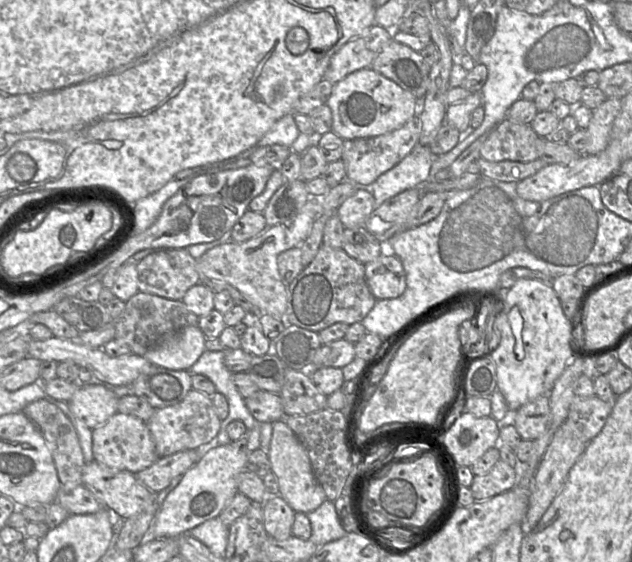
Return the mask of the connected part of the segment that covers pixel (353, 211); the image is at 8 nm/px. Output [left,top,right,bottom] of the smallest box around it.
[336,188,375,228]

